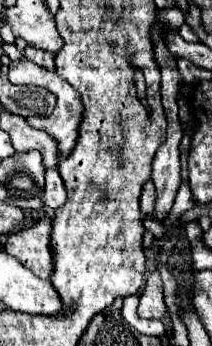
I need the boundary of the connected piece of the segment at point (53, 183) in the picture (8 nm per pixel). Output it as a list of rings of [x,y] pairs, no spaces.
[[[47,170],[45,174],[45,190],[43,190],[43,204],[49,210],[57,210],[65,202],[65,186],[63,178],[57,170]]]

